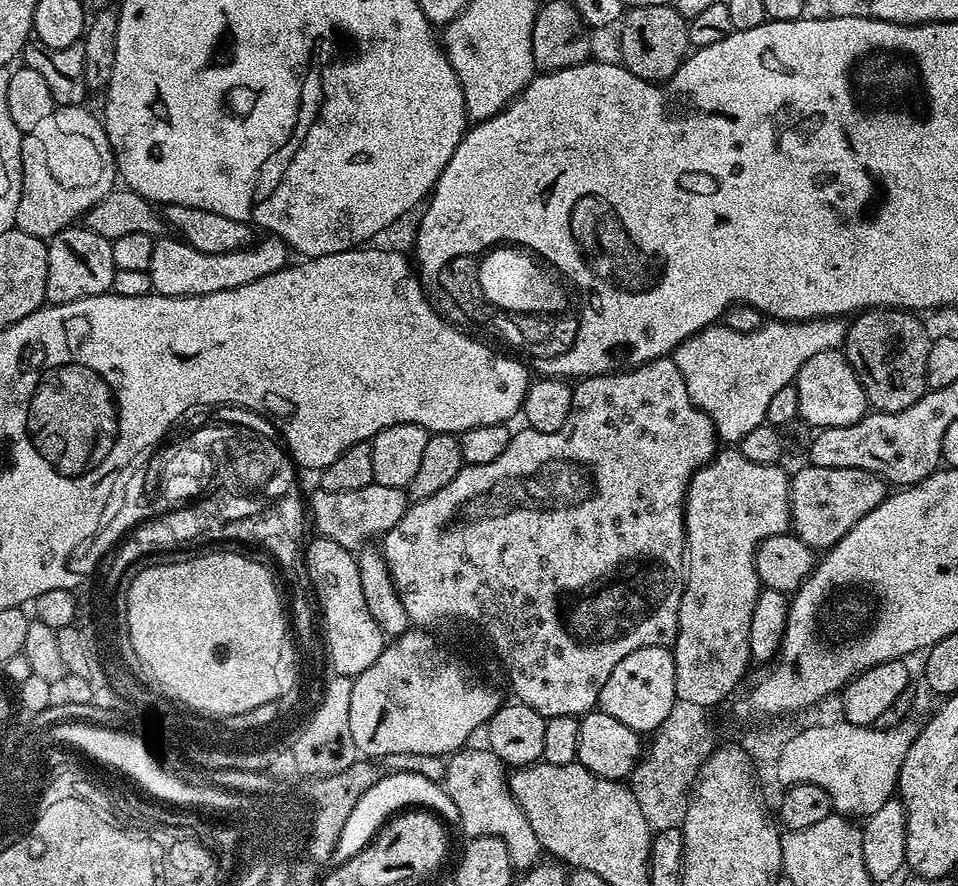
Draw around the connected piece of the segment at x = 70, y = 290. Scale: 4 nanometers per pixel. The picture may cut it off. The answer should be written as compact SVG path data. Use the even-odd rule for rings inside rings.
M71 226L54 234L47 241L47 245L48 265L44 298L49 305L69 304L113 291L118 280L118 269L114 266L112 241L94 234L87 226Z

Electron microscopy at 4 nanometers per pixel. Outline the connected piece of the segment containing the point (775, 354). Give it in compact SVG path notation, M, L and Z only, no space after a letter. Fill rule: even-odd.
M823 316L820 320L774 320L769 319L764 322L760 328L753 332L739 333L738 330L732 330L723 322L712 324L708 328L704 328L701 332L694 333L690 338L686 338L676 347L675 352L671 353L670 359L676 363L678 370L682 374L682 382L686 382L686 390L690 394L690 398L696 405L707 414L714 427L716 427L716 435L725 445L739 445L742 438L746 438L746 434L750 434L750 430L754 430L754 426L763 424L766 421L766 406L770 406L772 395L778 390L782 390L782 386L793 383L798 374L798 370L802 370L802 366L810 358L814 358L814 354L822 354L826 350L837 350L844 343L844 335L848 332L848 324L843 319L835 316Z

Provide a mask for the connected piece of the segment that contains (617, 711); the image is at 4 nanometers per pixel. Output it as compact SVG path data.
M650 646L634 650L634 654L626 654L626 658L614 666L614 674L610 674L610 678L606 678L606 686L602 686L598 708L599 711L610 714L610 718L618 718L618 722L630 726L630 730L652 734L676 701L671 647Z

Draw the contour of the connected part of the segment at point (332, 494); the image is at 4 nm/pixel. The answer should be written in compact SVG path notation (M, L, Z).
M373 482L370 486L362 486L362 490L326 490L315 489L312 497L307 497L306 508L310 513L310 524L315 535L330 538L330 542L338 542L338 546L346 546L360 550L372 539L382 538L406 514L409 506L407 491L394 486L382 486Z

